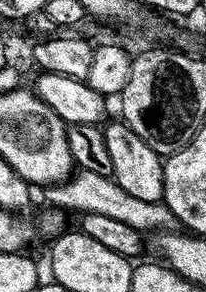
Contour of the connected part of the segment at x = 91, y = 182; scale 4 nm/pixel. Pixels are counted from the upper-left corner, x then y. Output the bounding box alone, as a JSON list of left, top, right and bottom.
[48,170,178,231]

